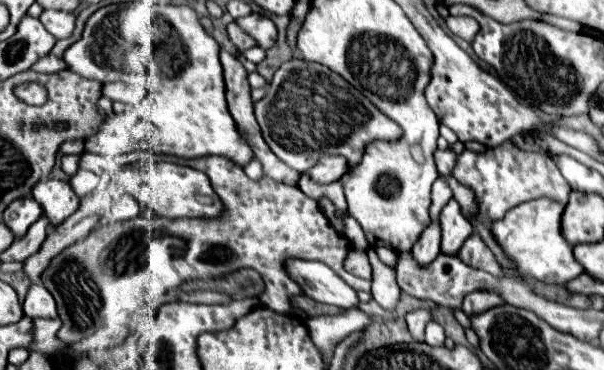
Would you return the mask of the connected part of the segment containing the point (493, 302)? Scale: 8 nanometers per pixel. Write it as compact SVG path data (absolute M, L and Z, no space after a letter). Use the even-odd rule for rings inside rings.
M473 291L465 297L463 301L463 313L467 317L473 317L473 315L479 315L479 313L485 313L497 305L501 305L503 299L491 291Z

